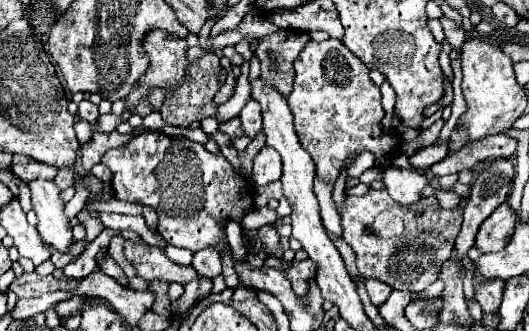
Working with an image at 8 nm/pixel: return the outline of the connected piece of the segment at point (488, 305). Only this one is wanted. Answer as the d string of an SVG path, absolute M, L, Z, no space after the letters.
M491 280L491 284L483 284L483 288L475 288L475 300L481 304L483 314L495 314L501 306L503 298L503 286L499 280Z

